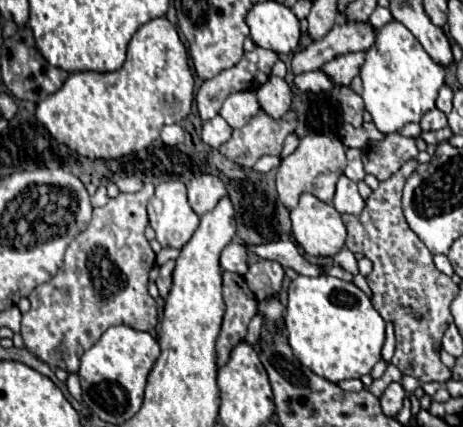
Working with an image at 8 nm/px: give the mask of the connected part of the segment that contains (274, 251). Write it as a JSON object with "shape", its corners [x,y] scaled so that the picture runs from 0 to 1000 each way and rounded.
{"shape":[[[581,567],[568,576],[538,576],[538,585],[546,585],[559,604],[594,609],[607,623],[629,623],[641,642],[654,642],[654,646],[693,646],[698,642],[698,623],[667,618],[641,590],[641,576],[633,567]]]}

